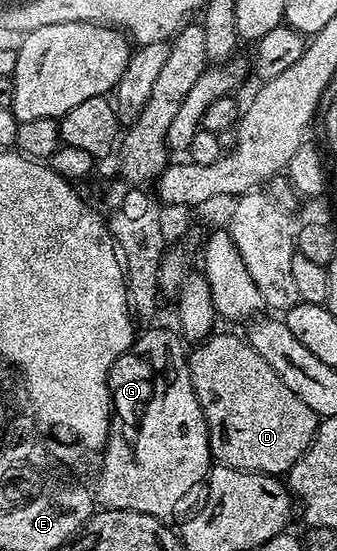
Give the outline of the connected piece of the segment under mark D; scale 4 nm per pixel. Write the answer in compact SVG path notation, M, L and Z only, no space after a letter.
M222 332L211 334L197 345L195 352L189 353L190 377L192 378L192 386L196 390L196 398L200 402L200 410L206 419L206 425L210 431L210 454L218 464L226 464L229 468L239 468L241 472L263 472L266 476L281 477L283 474L289 473L293 464L295 464L301 456L306 453L308 446L314 440L314 436L318 433L320 418L310 407L308 407L302 399L296 394L292 394L292 390L288 390L288 386L284 386L284 382L280 378L280 374L276 374L276 370L272 370L272 366L268 366L268 362L264 362L264 358L260 358L260 354L245 339L242 340L238 336L233 336L230 332Z

